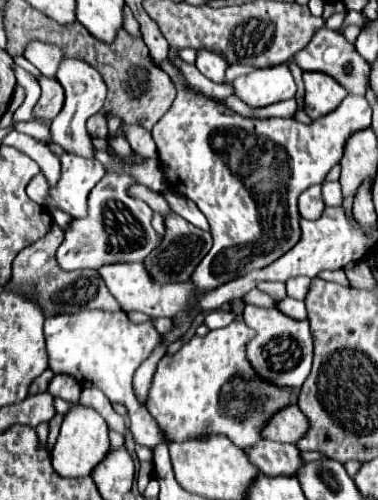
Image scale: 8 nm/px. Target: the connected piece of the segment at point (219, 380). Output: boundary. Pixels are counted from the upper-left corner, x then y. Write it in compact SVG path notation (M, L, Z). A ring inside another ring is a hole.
M233 321L223 329L209 331L205 337L195 335L175 355L165 355L161 359L153 375L153 387L149 389L147 411L159 423L159 429L169 441L189 441L211 433L221 433L227 435L237 447L247 451L263 441L263 429L267 427L269 417L297 399L299 389L293 391L293 387L273 387L273 383L265 383L265 379L261 379L253 367L249 367L249 359L245 357L249 339L253 339L253 329L249 329L243 321Z

